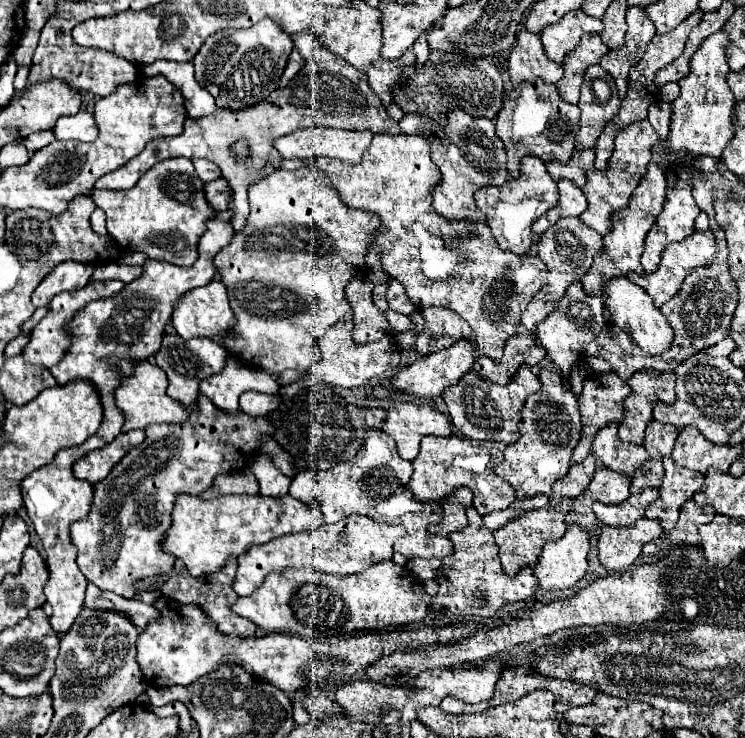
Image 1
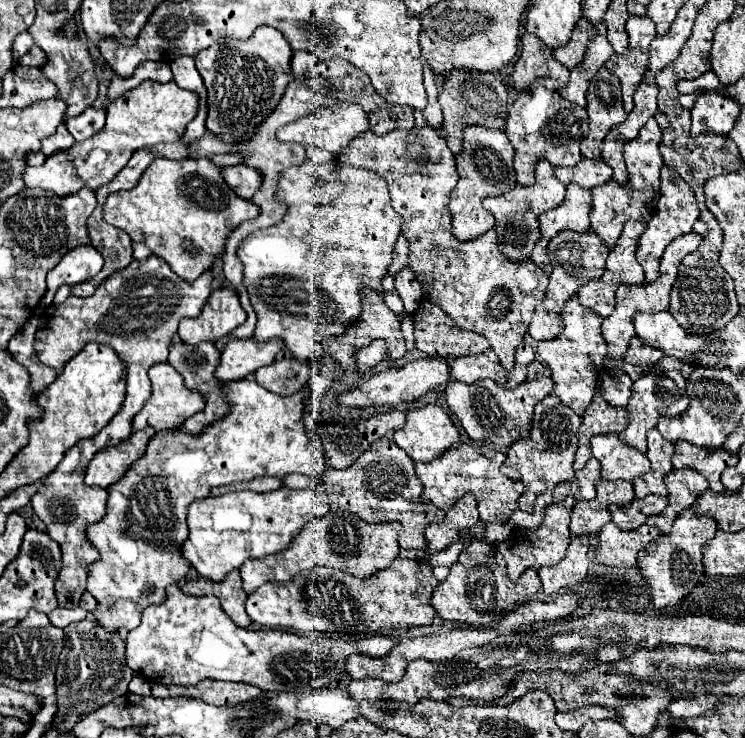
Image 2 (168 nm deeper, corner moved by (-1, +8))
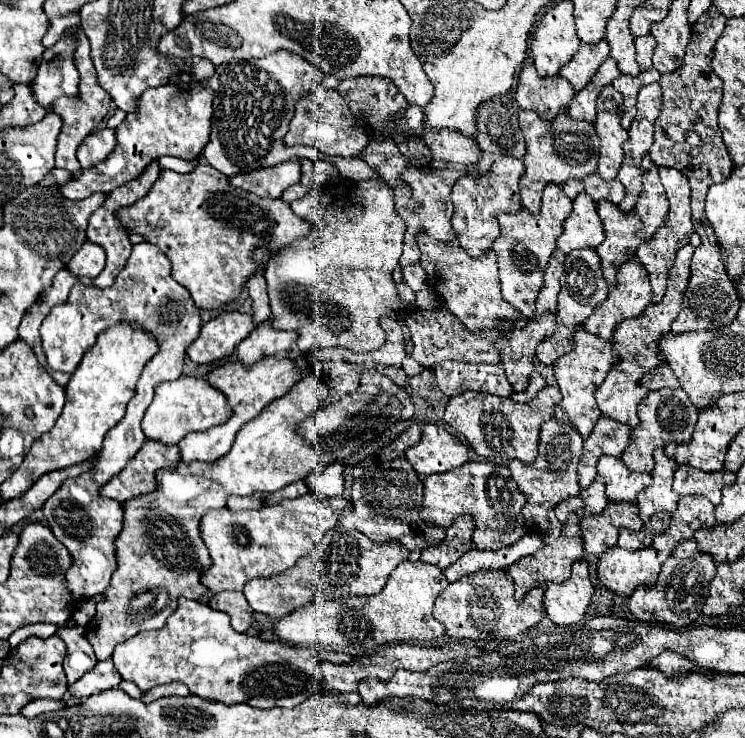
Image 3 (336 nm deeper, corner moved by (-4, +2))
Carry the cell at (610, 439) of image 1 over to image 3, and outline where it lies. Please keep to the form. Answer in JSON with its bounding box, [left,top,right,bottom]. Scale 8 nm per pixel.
[598,456,650,502]

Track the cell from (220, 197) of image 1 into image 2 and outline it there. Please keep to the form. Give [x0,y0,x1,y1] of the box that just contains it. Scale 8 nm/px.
[221,164,261,200]

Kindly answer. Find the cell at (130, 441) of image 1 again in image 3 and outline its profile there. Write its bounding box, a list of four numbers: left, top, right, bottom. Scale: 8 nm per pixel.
[100,440,178,504]

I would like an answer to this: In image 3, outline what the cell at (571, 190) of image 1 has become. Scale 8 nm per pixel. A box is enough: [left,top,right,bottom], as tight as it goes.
[558,194,604,254]

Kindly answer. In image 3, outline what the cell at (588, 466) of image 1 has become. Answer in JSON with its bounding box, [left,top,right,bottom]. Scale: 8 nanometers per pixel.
[556,476,608,520]

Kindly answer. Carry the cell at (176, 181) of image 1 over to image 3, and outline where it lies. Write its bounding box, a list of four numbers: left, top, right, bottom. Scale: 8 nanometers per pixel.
[116,164,310,310]

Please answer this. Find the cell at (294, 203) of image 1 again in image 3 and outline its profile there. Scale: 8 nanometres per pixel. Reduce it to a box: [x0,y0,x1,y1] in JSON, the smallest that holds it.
[266,182,406,352]

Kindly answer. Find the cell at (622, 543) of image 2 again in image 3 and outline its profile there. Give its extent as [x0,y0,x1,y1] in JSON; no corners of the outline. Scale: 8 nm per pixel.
[598,546,660,596]

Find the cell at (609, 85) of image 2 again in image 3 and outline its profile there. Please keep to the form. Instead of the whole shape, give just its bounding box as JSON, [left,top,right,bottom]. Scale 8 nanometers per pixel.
[594,86,628,180]

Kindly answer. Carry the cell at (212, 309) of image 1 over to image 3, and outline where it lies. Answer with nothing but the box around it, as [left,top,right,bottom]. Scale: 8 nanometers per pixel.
[188,312,254,364]

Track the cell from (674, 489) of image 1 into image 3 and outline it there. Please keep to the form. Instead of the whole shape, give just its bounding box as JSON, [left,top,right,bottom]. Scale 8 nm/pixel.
[652,496,714,562]

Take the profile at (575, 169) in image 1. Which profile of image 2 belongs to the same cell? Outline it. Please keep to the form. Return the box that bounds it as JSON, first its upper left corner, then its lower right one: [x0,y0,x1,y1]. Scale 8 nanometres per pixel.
[555,156,613,190]

